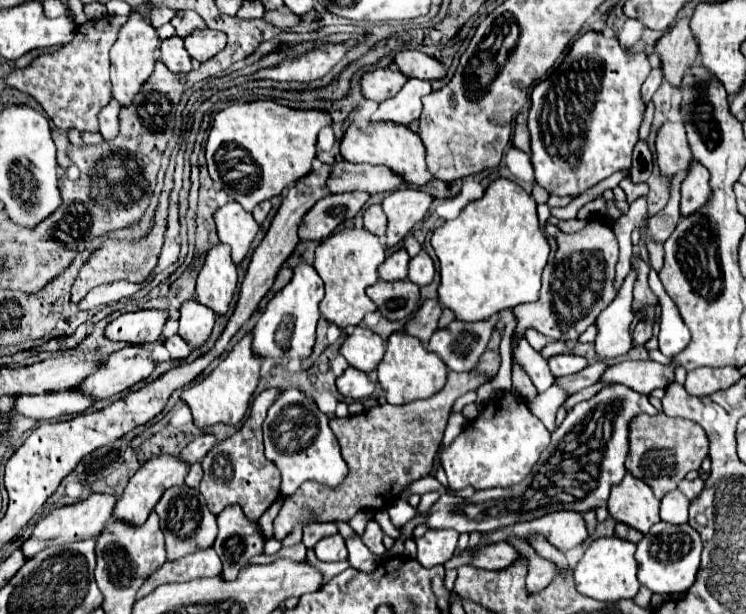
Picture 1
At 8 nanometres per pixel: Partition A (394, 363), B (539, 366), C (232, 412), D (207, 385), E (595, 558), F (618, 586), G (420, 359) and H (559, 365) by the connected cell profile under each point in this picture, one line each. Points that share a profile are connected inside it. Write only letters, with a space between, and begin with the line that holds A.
A G
B
C D
E F
H

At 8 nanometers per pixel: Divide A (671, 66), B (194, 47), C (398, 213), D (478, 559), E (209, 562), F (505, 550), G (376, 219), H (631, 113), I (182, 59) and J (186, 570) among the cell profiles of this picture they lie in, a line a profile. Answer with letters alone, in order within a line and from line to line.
A
B
C
D F
E J
G
H
I

